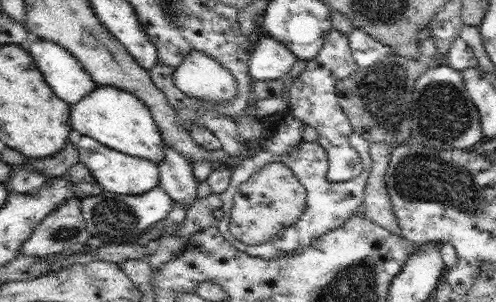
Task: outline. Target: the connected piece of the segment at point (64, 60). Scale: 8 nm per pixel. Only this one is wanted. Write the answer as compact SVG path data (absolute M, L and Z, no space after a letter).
M38 38L38 41L31 44L27 52L35 60L37 68L39 68L53 93L70 106L77 104L83 96L93 92L96 88L95 82L93 82L89 73L83 69L83 65L59 44Z

